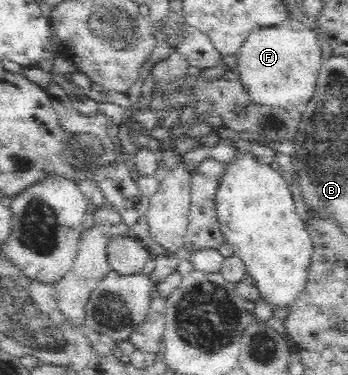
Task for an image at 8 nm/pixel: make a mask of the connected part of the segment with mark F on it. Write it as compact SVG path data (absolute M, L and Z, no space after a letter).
M295 17L252 31L237 54L240 82L251 95L251 102L284 109L294 109L300 103L306 105L316 91L323 63L320 43L318 32Z

